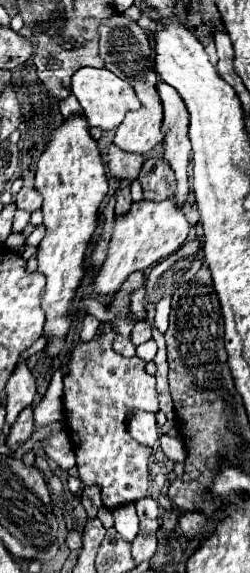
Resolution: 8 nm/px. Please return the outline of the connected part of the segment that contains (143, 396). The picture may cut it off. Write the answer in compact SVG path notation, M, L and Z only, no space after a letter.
M107 323L105 331L101 335L95 335L93 341L89 343L79 343L73 351L73 357L69 361L69 375L63 379L65 381L65 419L67 419L67 433L73 441L75 455L77 455L77 471L79 477L85 485L101 485L101 495L103 495L103 505L105 507L119 507L121 503L135 503L137 499L147 497L147 485L149 485L149 457L151 457L151 447L137 443L125 423L127 423L127 413L131 409L143 409L143 411L159 411L159 399L155 391L155 377L145 373L145 363L139 357L123 357L113 351L113 339L115 339L113 327Z

